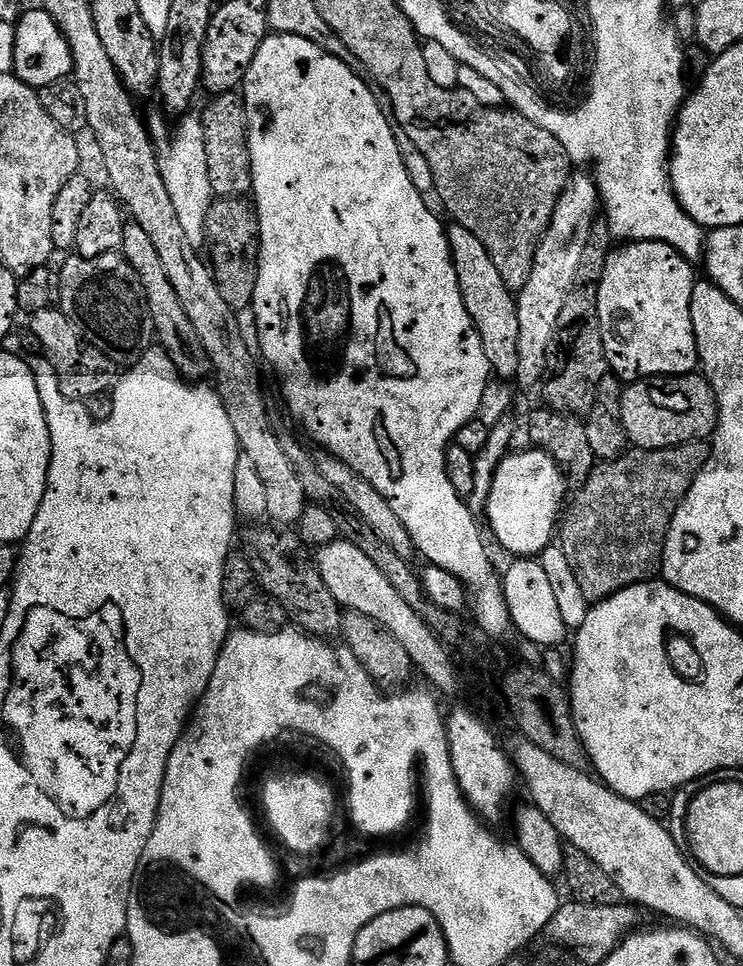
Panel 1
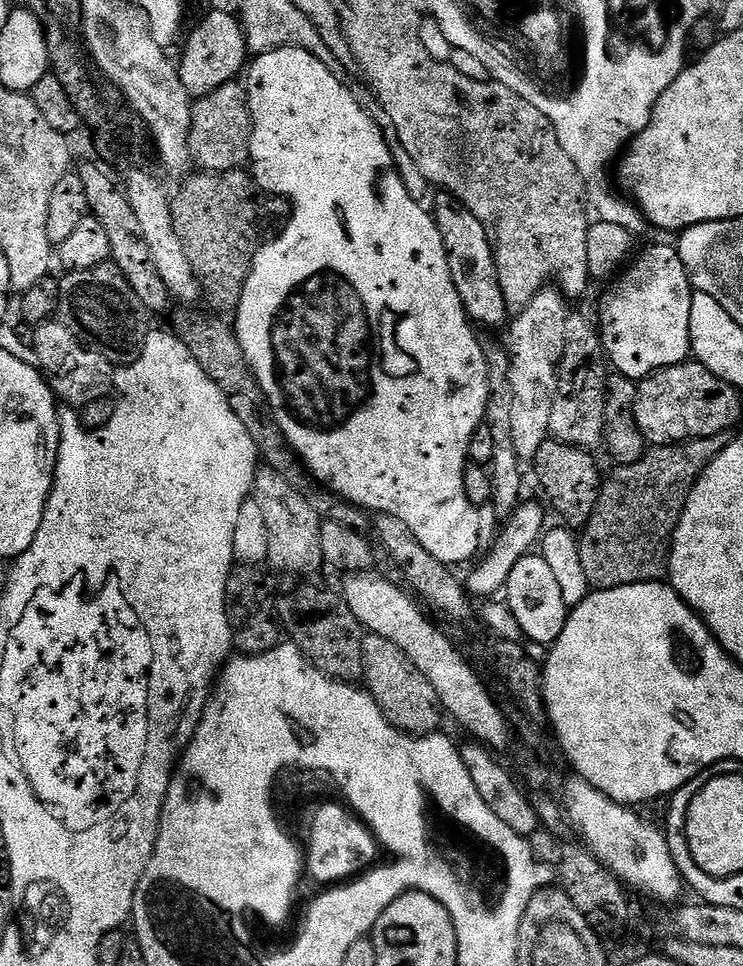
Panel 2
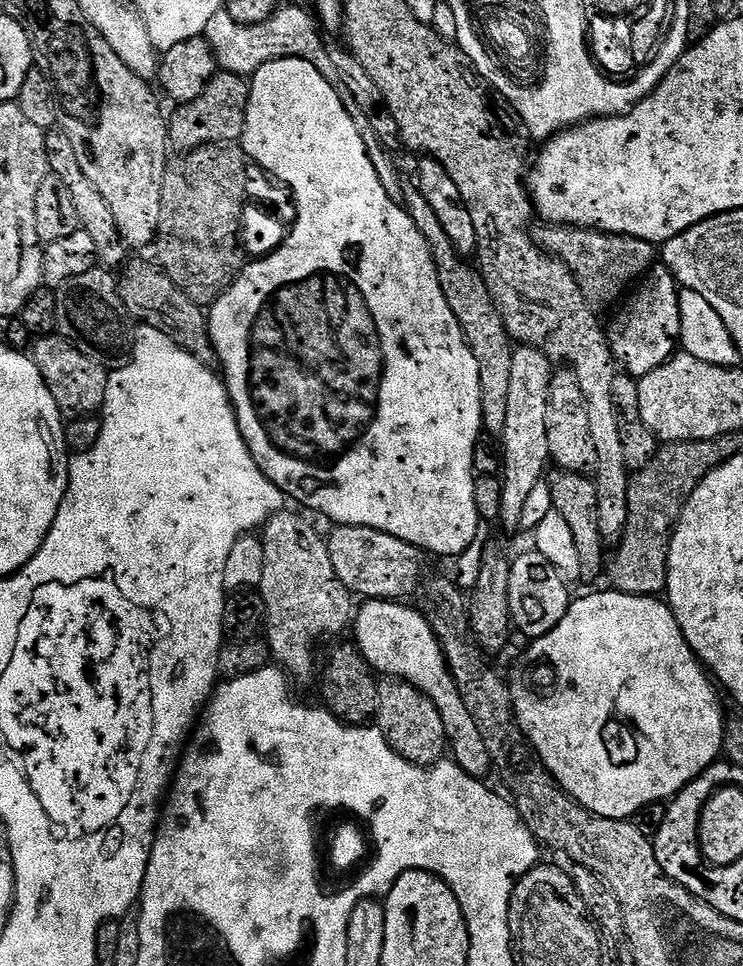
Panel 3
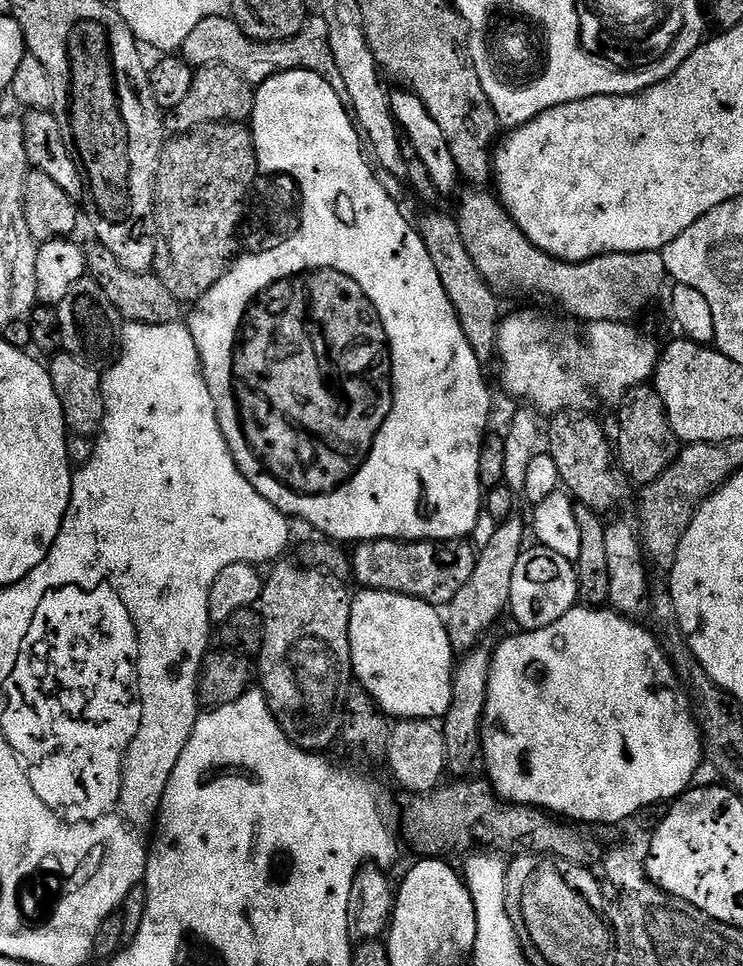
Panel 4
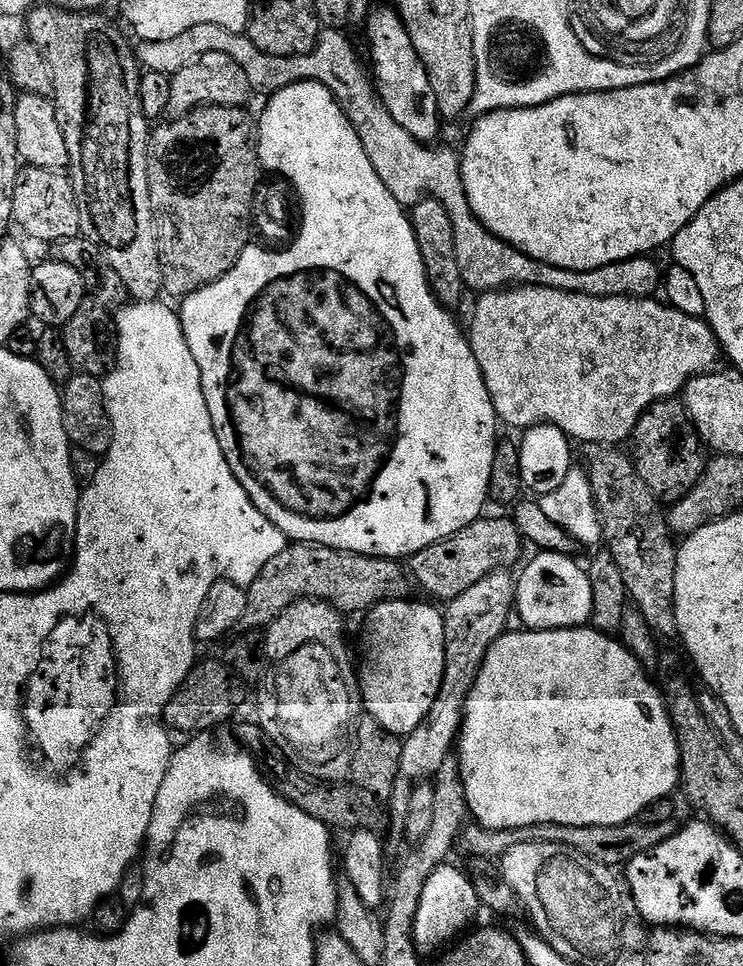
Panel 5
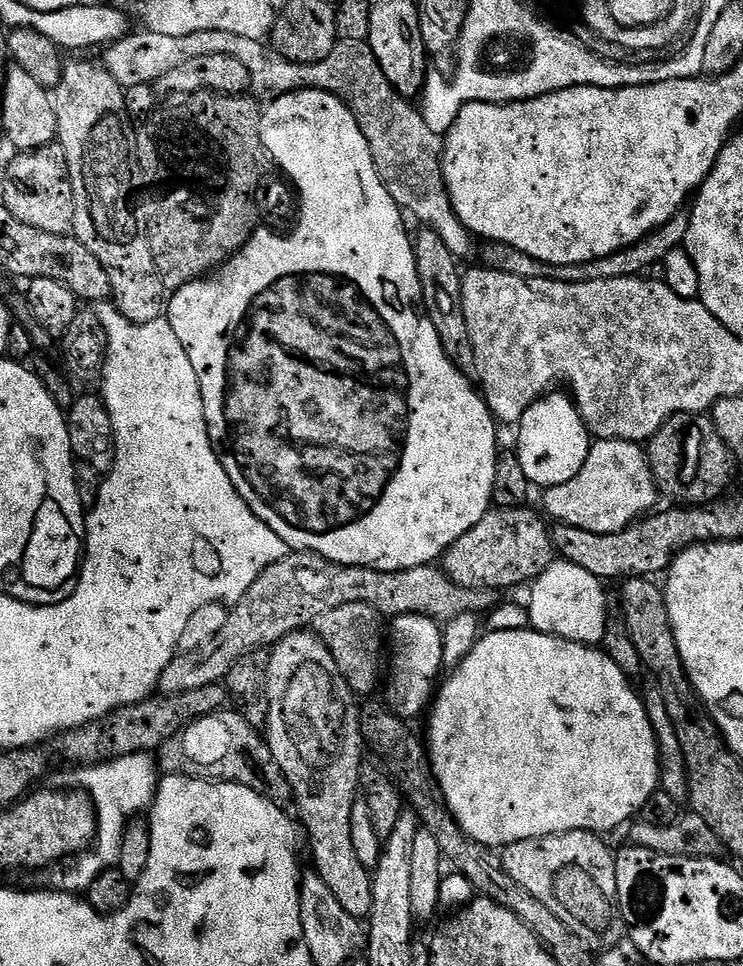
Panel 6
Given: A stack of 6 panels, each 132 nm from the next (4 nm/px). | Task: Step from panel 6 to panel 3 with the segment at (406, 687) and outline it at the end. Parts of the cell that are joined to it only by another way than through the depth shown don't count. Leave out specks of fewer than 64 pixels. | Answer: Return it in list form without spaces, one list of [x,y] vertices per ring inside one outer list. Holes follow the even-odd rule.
[[[370,600],[361,605],[354,616],[354,643],[369,668],[381,677],[404,680],[431,698],[434,706],[438,706],[438,714],[442,714],[442,726],[446,726],[451,759],[466,775],[487,777],[487,772],[491,773],[494,768],[490,750],[486,750],[486,742],[482,742],[478,726],[474,718],[470,718],[466,702],[462,702],[462,694],[444,659],[440,639],[434,634],[428,619],[420,613],[419,607],[407,608],[404,602]]]

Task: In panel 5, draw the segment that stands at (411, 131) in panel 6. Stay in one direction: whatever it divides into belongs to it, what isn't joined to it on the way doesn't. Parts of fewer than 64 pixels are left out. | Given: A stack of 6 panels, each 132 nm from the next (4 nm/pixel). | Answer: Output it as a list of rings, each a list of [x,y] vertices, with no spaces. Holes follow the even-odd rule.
[[[194,26],[174,38],[166,38],[166,42],[143,41],[138,48],[138,63],[141,69],[149,72],[173,76],[206,54],[226,54],[234,58],[242,70],[246,70],[246,78],[250,78],[250,86],[256,94],[281,92],[286,86],[298,84],[301,80],[325,84],[354,126],[366,150],[366,158],[370,158],[374,170],[378,170],[378,178],[382,178],[382,186],[394,194],[396,201],[413,206],[425,197],[432,197],[449,211],[462,282],[465,289],[472,291],[473,288],[476,294],[534,284],[537,288],[581,292],[587,296],[633,296],[636,300],[642,300],[657,295],[662,284],[662,268],[660,272],[659,266],[648,256],[635,256],[589,272],[575,272],[524,256],[514,246],[502,242],[502,238],[490,234],[490,230],[478,222],[474,210],[470,210],[462,182],[461,153],[457,149],[455,152],[452,148],[424,144],[414,138],[414,134],[402,130],[394,118],[390,118],[390,110],[386,110],[381,102],[380,93],[376,90],[365,61],[364,64],[360,61],[359,54],[344,34],[339,29],[321,29],[314,51],[306,55],[280,56],[258,50],[258,46],[254,46],[252,39],[244,32],[231,32],[222,26]]]

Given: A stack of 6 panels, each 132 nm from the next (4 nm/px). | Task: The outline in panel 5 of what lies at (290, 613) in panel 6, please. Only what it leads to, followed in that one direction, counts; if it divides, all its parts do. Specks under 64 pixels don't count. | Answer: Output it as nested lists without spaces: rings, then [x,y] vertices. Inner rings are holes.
[[[289,543],[282,554],[270,558],[262,574],[247,585],[248,605],[243,627],[248,630],[267,629],[298,600],[322,600],[341,614],[364,614],[382,602],[409,599],[410,576],[400,568],[403,567],[395,560],[343,552],[317,544]]]

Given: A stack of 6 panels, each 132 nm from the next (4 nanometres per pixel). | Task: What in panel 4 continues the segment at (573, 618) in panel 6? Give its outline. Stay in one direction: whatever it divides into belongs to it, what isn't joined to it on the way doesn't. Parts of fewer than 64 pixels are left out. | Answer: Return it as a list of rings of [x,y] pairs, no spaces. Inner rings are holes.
[[[539,546],[529,547],[518,558],[518,567],[514,570],[514,583],[510,586],[510,616],[521,625],[523,631],[533,632],[539,628],[558,622],[571,608],[577,607],[580,600],[580,587],[576,577],[578,569],[573,561],[562,558],[562,554],[554,554],[554,550],[546,550]]]

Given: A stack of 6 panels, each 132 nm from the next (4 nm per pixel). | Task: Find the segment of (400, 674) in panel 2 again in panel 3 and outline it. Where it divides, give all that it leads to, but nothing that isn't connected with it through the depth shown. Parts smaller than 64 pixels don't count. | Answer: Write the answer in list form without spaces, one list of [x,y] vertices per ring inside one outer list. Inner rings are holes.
[[[384,678],[378,684],[380,690],[380,701],[374,720],[381,732],[384,733],[384,739],[387,740],[393,750],[402,757],[403,760],[411,760],[413,764],[421,766],[431,766],[443,759],[449,751],[448,735],[446,726],[442,726],[442,714],[438,714],[438,706],[426,694],[422,694],[412,684],[404,680],[395,678]]]

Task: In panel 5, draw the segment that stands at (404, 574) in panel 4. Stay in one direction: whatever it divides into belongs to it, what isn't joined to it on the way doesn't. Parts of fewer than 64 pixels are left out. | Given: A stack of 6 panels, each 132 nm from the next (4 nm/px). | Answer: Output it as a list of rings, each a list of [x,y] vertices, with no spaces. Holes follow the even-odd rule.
[[[481,518],[466,526],[458,534],[438,542],[434,546],[426,546],[418,554],[410,558],[410,576],[413,581],[420,583],[420,588],[433,601],[447,602],[458,598],[458,594],[466,594],[474,582],[482,582],[490,574],[501,570],[511,569],[511,564],[519,565],[520,544],[522,537],[516,529],[515,519],[488,520]]]

